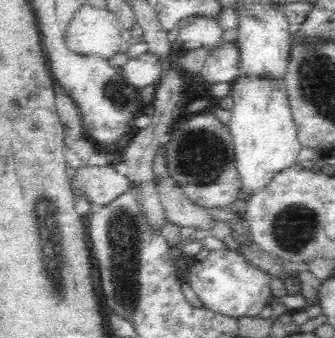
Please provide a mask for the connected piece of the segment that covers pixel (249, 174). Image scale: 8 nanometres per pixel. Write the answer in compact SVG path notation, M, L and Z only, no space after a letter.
M237 78L231 83L231 95L234 105L229 127L233 136L234 167L238 179L236 200L241 201L239 211L242 216L255 193L266 189L275 179L275 175L279 175L291 165L298 164L297 159L302 147L283 85L278 89L268 81Z

